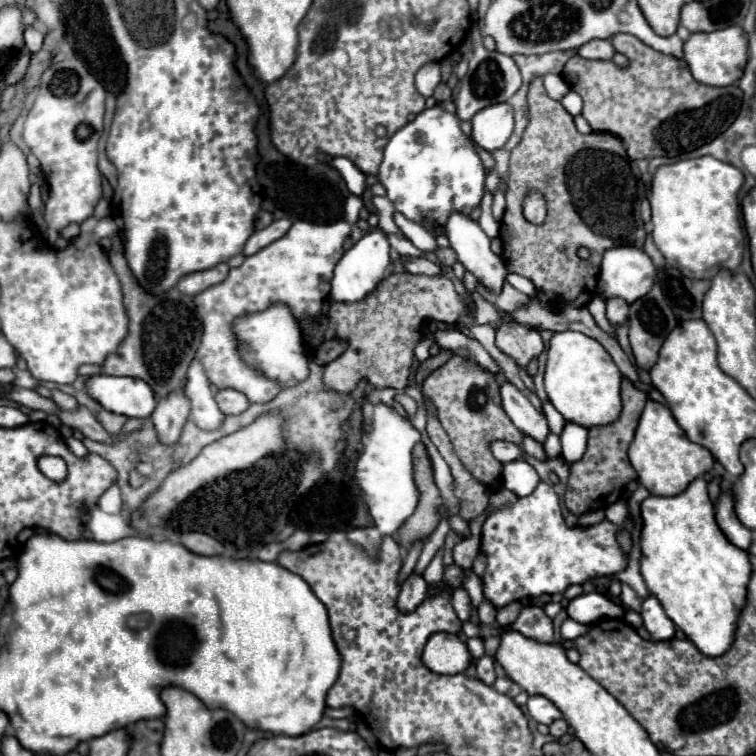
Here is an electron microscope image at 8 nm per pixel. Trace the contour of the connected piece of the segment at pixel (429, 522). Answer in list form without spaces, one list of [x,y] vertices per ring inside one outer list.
[[[418,441],[414,447],[414,469],[416,469],[416,483],[420,489],[420,503],[412,513],[412,517],[408,517],[408,521],[400,527],[402,543],[428,537],[436,529],[442,511],[442,497],[434,483],[432,461],[422,441]]]

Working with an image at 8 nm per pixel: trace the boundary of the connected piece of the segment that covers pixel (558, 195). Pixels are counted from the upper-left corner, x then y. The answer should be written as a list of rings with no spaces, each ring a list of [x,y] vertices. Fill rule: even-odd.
[[[534,79],[528,91],[530,123],[522,135],[522,141],[512,151],[510,173],[506,183],[506,211],[500,221],[500,239],[502,239],[502,259],[508,271],[518,273],[530,279],[540,291],[562,295],[564,301],[572,307],[586,307],[596,297],[596,277],[600,269],[600,259],[606,249],[612,247],[644,247],[646,231],[640,219],[640,197],[638,197],[638,179],[630,169],[630,159],[622,141],[612,133],[578,133],[574,117],[562,107],[560,101],[548,97],[542,79]],[[530,191],[544,195],[548,203],[548,215],[542,225],[532,225],[522,215],[524,199]],[[586,247],[590,257],[584,261],[578,257],[578,249]]]

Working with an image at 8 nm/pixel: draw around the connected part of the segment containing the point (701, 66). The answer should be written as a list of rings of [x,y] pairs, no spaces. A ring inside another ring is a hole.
[[[738,25],[712,33],[692,33],[690,39],[684,43],[684,61],[690,65],[692,75],[700,83],[712,87],[732,85],[744,75],[744,67],[748,61],[748,37]]]

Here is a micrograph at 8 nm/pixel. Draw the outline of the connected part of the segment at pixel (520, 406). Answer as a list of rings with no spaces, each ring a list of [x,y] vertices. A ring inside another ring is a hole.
[[[502,383],[500,387],[502,393],[502,407],[510,421],[526,435],[536,439],[538,443],[544,443],[550,429],[546,417],[532,407],[532,403],[512,385],[512,383]]]

